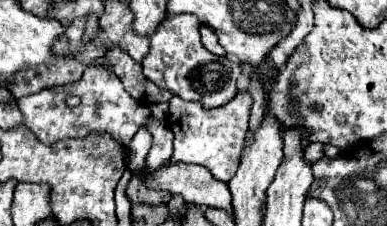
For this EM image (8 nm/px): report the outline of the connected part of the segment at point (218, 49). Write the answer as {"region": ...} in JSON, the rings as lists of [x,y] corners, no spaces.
{"region":[[[202,25],[202,27],[200,27],[200,33],[202,33],[202,43],[204,43],[204,47],[206,47],[210,53],[214,53],[214,55],[226,55],[226,51],[222,49],[222,45],[218,43],[216,33],[214,33],[210,27]]]}

